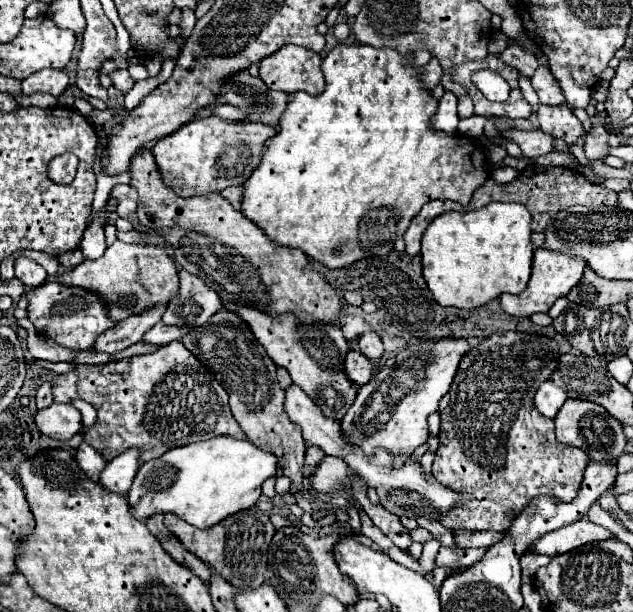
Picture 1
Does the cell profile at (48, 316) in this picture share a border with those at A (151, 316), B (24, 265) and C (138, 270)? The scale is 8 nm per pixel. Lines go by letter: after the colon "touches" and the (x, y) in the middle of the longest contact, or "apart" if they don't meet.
A: touches (102, 333)
B: touches (36, 286)
C: touches (92, 291)

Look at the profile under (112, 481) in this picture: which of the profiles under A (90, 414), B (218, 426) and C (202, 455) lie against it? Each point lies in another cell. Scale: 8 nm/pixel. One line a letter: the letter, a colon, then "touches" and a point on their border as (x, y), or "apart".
A: apart
B: touches (126, 450)
C: touches (133, 479)

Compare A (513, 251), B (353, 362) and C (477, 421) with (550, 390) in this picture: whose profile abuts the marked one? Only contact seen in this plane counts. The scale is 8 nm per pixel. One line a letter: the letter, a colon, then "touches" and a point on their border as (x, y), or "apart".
A: apart
B: apart
C: touches (534, 404)

